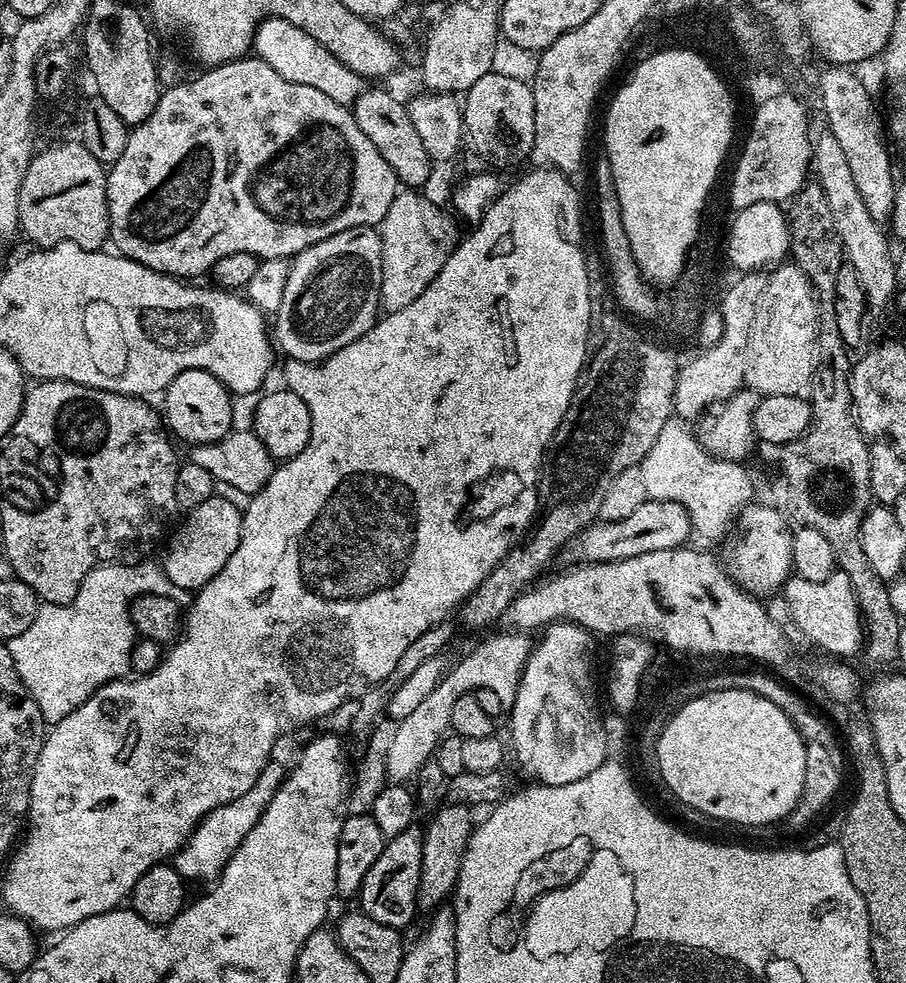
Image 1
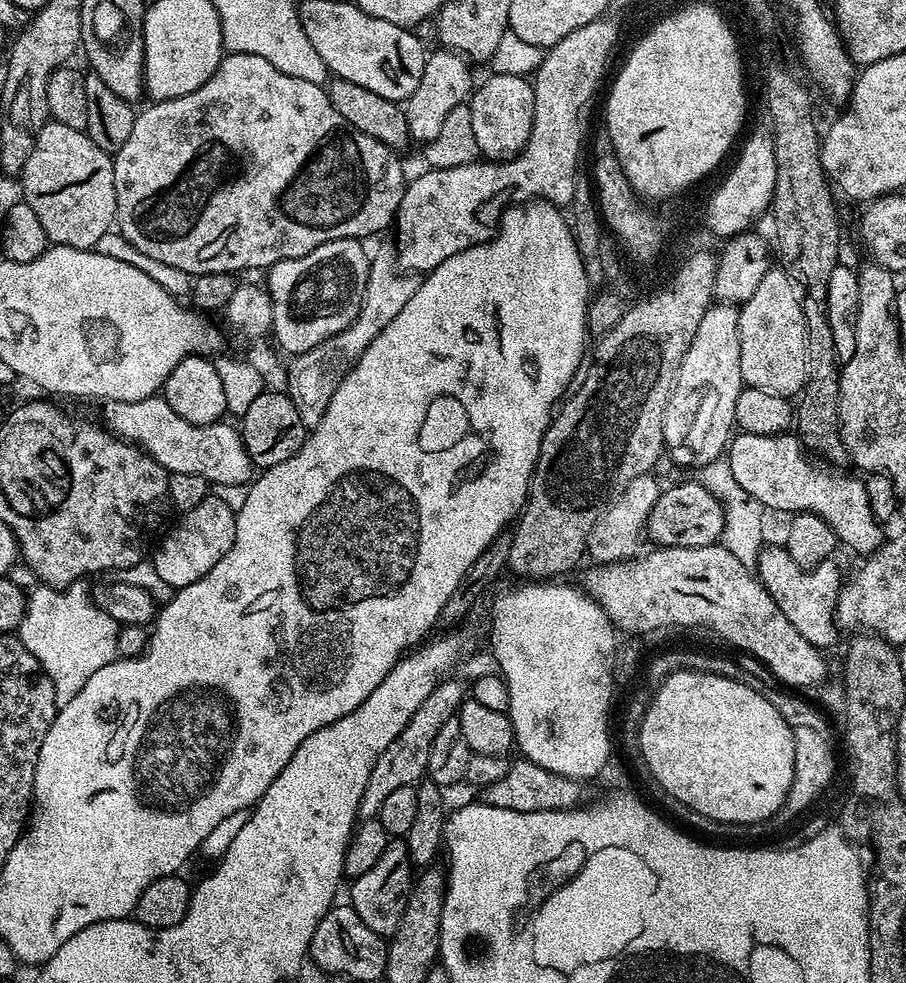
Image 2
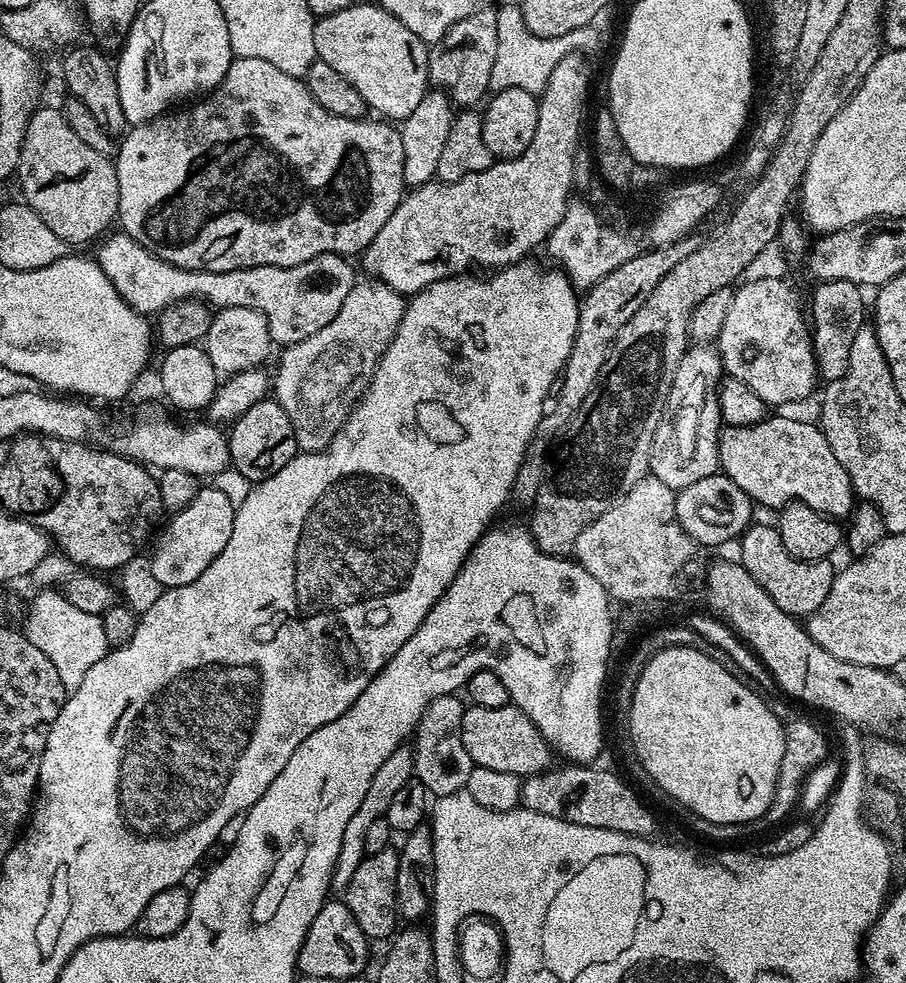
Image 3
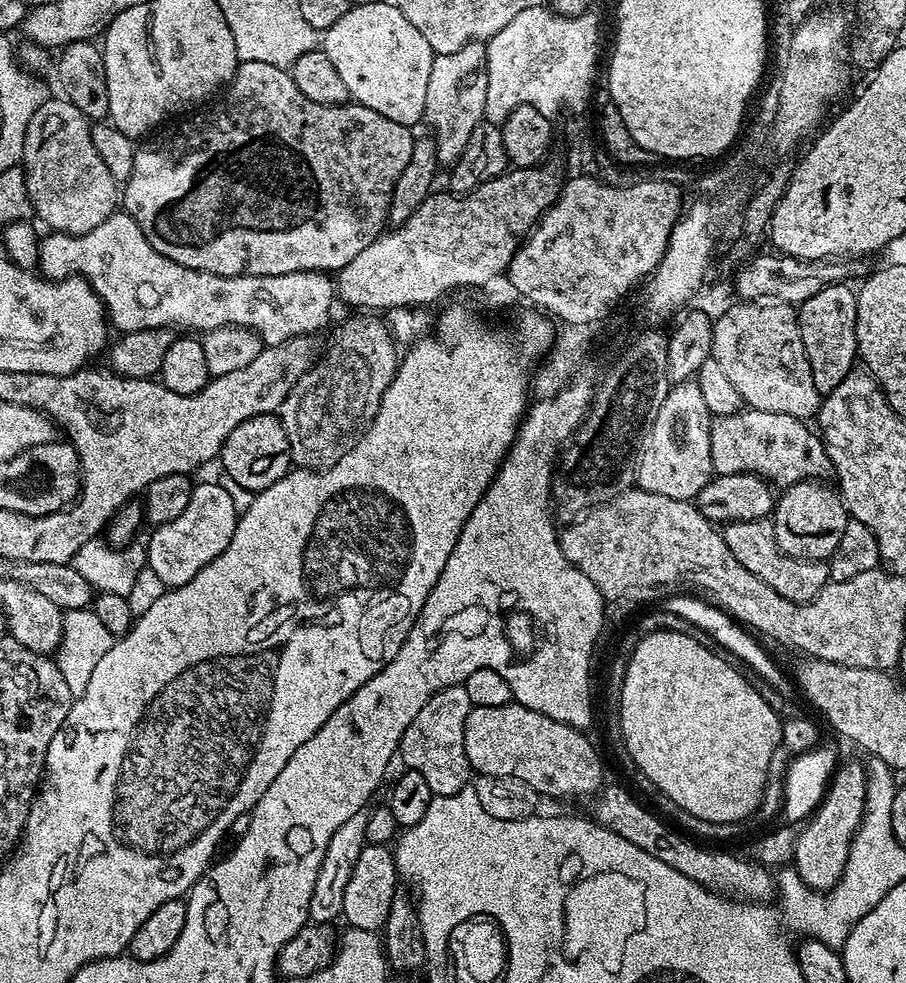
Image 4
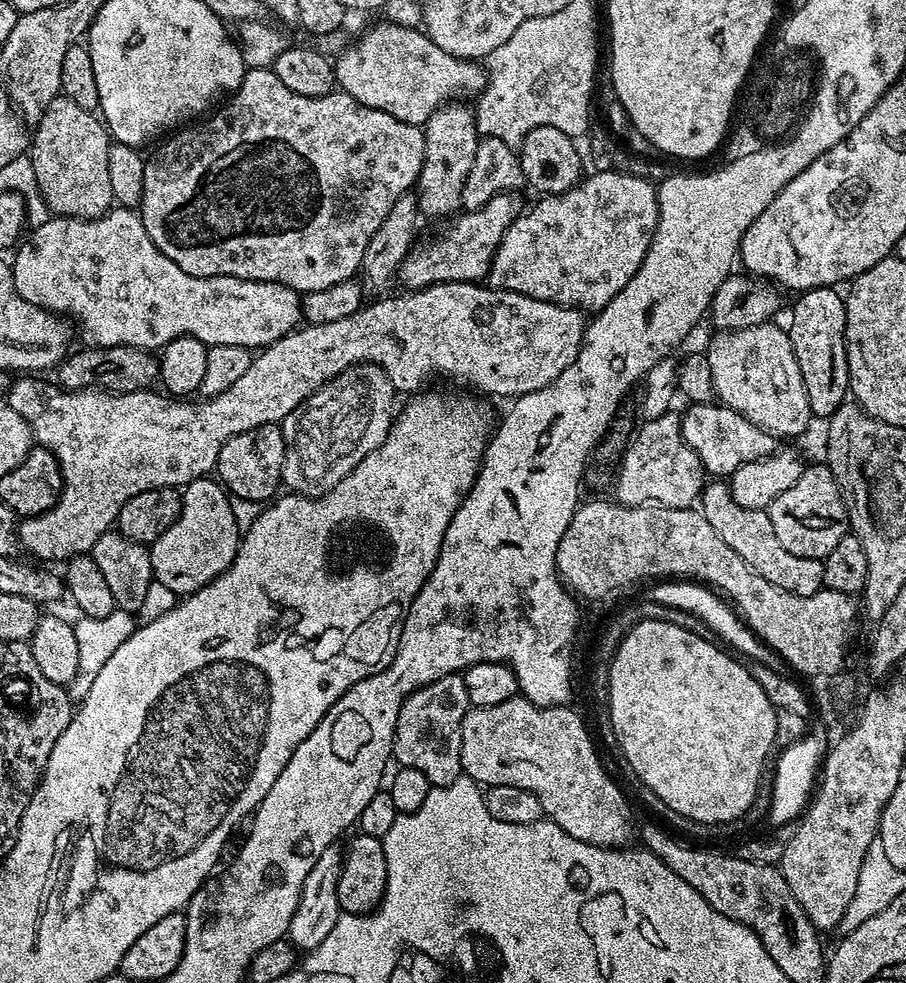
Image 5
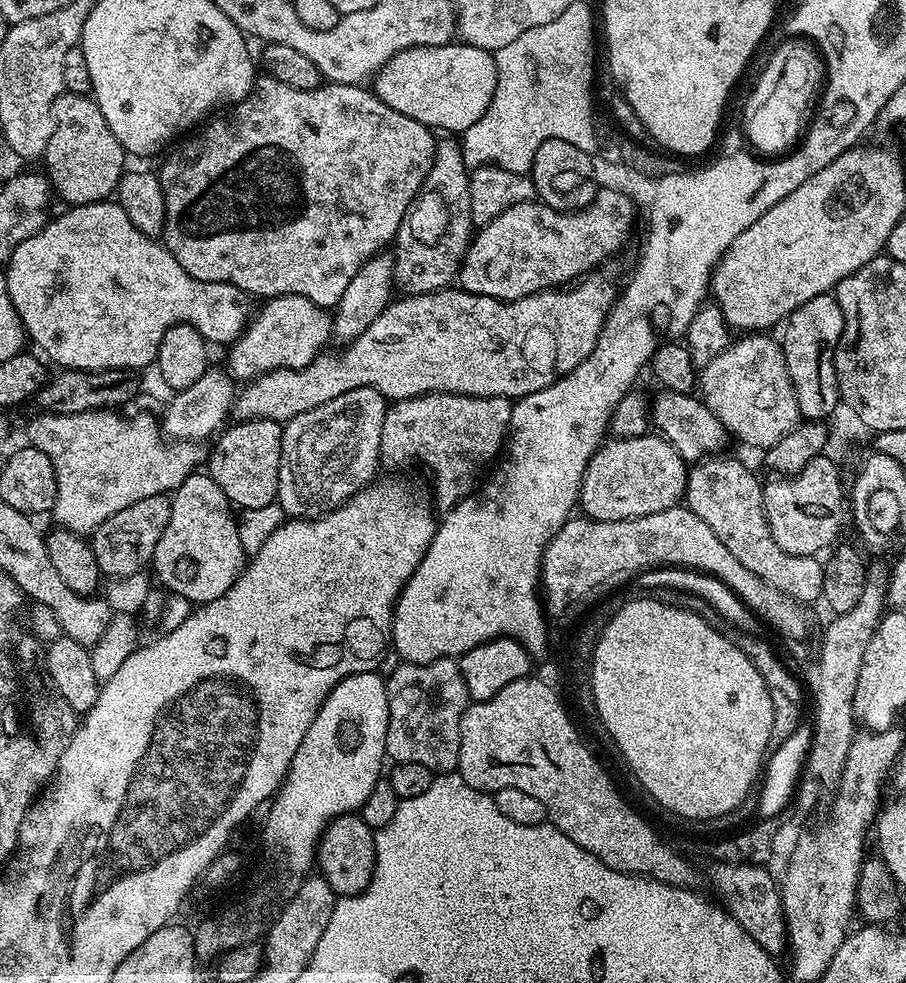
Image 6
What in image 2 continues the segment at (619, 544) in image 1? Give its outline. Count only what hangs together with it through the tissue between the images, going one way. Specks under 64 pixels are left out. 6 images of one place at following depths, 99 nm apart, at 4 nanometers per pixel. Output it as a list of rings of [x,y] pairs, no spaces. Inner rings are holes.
[[[699,482],[676,484],[673,488],[665,487],[658,502],[654,502],[654,510],[650,510],[650,518],[646,525],[646,536],[647,539],[653,540],[653,545],[661,548],[710,546],[719,541],[724,519],[723,506],[714,494],[710,494]]]

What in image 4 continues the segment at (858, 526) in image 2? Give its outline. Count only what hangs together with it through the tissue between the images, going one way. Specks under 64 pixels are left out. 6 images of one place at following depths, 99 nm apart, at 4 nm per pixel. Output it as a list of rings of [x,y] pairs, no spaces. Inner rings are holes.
[[[749,407],[734,414],[715,417],[710,426],[713,473],[717,476],[738,476],[749,472],[761,476],[773,486],[831,477],[832,463],[824,449],[824,441],[808,427],[805,421],[790,414],[774,414]]]

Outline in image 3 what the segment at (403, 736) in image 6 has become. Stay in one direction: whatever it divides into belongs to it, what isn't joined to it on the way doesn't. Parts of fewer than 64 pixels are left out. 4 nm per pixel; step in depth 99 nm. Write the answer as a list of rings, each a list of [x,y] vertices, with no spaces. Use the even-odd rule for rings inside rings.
[[[456,694],[434,698],[434,702],[430,702],[430,706],[422,714],[410,740],[415,779],[420,780],[433,797],[463,792],[470,782],[474,765],[470,754],[466,754],[466,746],[462,746],[462,714],[466,704],[460,698]]]

